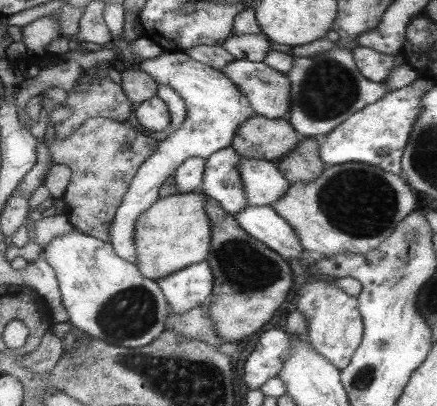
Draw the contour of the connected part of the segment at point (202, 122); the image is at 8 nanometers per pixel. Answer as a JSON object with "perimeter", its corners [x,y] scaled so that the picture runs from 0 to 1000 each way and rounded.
{"perimeter":[[[378,126],[357,145],[325,148],[311,167],[343,182],[364,209],[389,209],[400,217],[426,249],[428,288],[403,328],[364,350],[362,372],[318,414],[293,478],[268,515],[256,557],[249,557],[254,599],[270,631],[302,650],[318,645],[316,603],[309,589],[316,539],[368,490],[371,453],[380,453],[389,433],[400,433],[405,414],[412,414],[426,394],[449,384],[476,394],[490,377],[531,362],[545,318],[588,281],[574,246],[513,177],[446,148],[426,128]]]}

